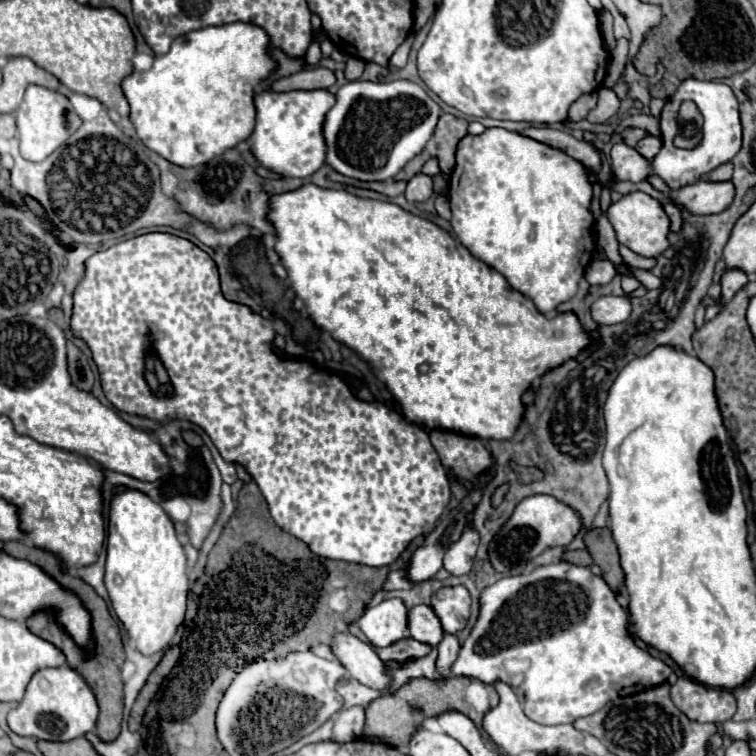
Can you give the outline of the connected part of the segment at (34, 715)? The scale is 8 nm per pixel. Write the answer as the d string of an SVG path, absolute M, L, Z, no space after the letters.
M68 665L56 669L40 669L32 675L24 699L8 713L8 725L14 733L44 741L70 741L84 737L96 727L98 705L86 681Z

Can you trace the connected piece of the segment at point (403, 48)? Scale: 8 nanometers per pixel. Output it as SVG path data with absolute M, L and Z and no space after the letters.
M412 31L410 35L406 37L406 41L392 53L392 57L388 59L388 65L396 67L396 69L402 69L402 67L406 65L406 59L408 59L410 53L410 45L413 44L415 34L415 31Z

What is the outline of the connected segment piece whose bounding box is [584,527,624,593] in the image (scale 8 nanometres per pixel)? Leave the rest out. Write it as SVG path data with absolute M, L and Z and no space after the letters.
M608 527L588 529L584 535L584 545L588 553L592 555L594 563L602 569L602 577L606 579L610 589L622 593L624 591L624 571L620 567L618 549L614 545L610 529Z

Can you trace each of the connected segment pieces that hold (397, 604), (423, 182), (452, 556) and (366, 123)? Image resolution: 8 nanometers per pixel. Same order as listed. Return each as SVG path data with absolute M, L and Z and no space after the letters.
M384 599L376 607L368 607L358 619L358 627L372 647L388 647L404 637L408 629L408 609L400 599Z
M416 175L408 181L408 187L406 187L406 199L412 201L412 203L420 203L420 201L426 201L430 199L432 195L432 177L428 175Z
M468 525L464 529L464 535L460 537L460 541L456 541L446 551L446 555L444 555L444 569L450 575L466 575L466 573L470 573L478 541L480 541L478 533Z
M348 81L338 89L336 105L328 111L324 121L324 139L328 145L326 163L346 177L386 181L422 153L436 131L440 115L440 105L412 81Z

